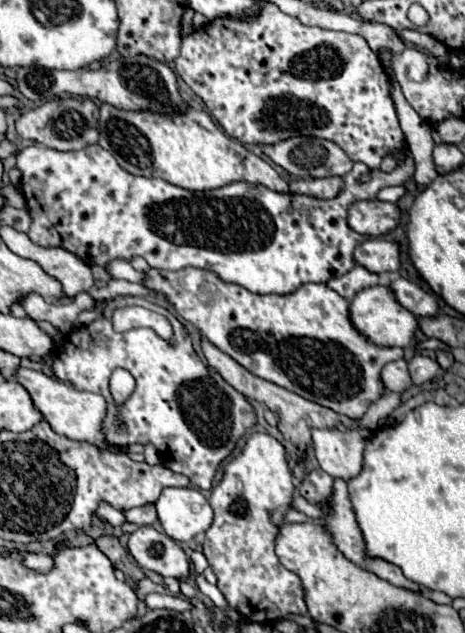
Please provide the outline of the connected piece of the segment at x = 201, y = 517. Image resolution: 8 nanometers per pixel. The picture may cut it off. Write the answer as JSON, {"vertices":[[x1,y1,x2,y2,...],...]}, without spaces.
{"vertices":[[164,489,156,501,156,511,166,535,174,541,190,541,212,525,212,509,198,489]]}

